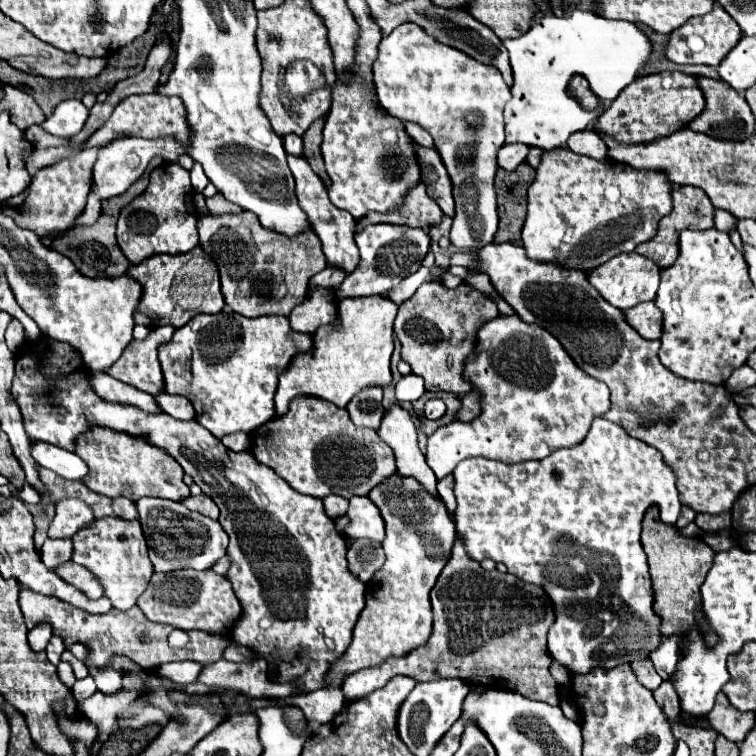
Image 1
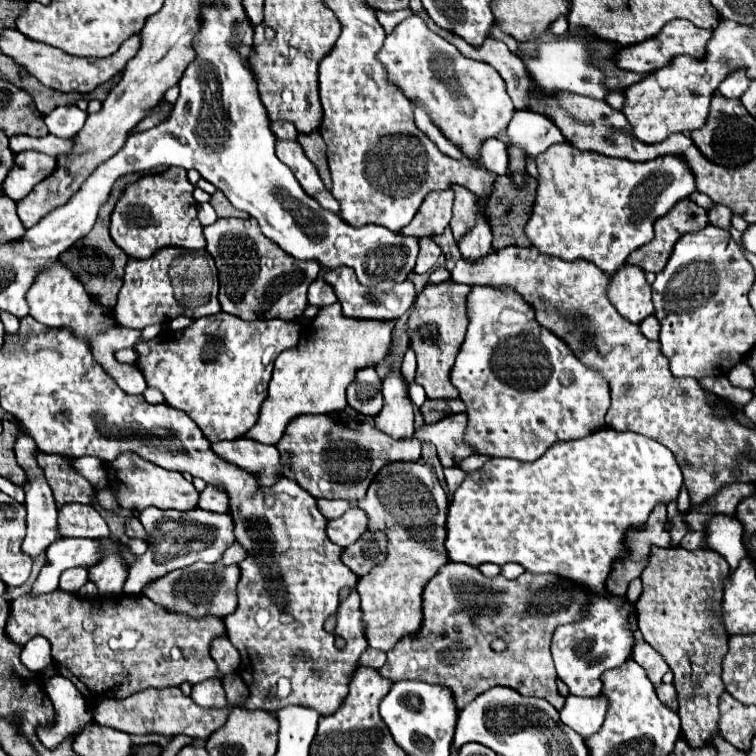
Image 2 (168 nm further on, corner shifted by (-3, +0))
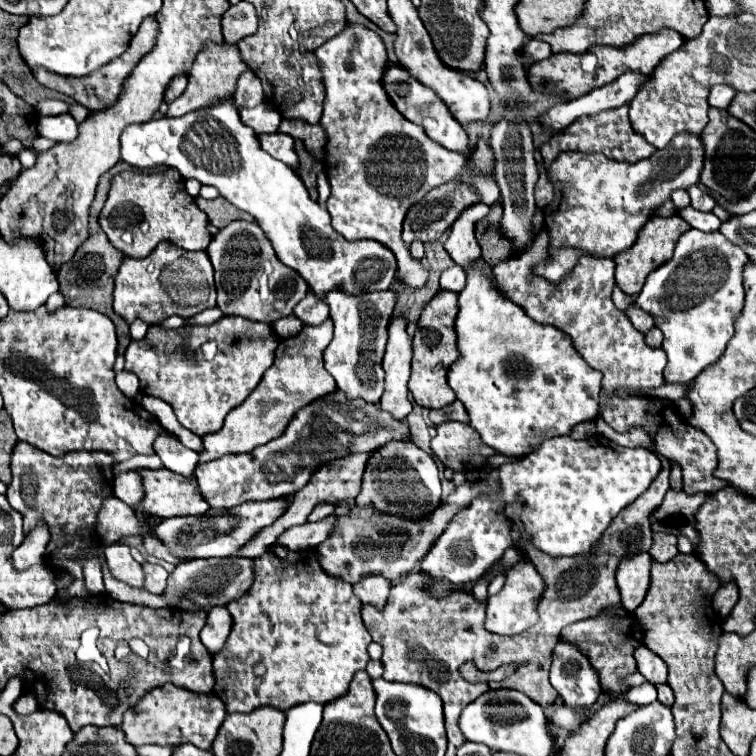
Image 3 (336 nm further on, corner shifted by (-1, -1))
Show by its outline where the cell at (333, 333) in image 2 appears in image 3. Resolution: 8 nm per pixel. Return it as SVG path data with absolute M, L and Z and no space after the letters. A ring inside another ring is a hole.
M327 318L319 326L305 326L297 336L279 340L275 364L265 372L261 384L251 392L251 396L239 406L229 412L225 424L219 432L203 436L203 452L201 462L215 460L223 454L237 454L237 452L251 452L257 446L267 444L269 440L279 438L287 424L293 420L299 408L305 408L319 396L327 396L337 390L337 384L331 374L327 374L323 364L323 352L333 336L331 318Z

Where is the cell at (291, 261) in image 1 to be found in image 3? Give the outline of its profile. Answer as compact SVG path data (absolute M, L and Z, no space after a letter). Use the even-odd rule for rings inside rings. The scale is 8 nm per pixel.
M237 220L227 224L213 236L207 254L215 268L217 306L227 316L243 316L247 320L273 324L293 314L295 304L299 304L309 290L307 282L295 270L279 262L271 242L255 222Z

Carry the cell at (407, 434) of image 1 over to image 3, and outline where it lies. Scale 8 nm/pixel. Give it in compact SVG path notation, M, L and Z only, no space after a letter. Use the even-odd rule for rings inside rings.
M397 318L389 326L389 340L383 358L385 392L379 400L379 408L389 412L395 420L405 420L411 412L409 402L409 370L411 370L411 340L405 332L403 318Z

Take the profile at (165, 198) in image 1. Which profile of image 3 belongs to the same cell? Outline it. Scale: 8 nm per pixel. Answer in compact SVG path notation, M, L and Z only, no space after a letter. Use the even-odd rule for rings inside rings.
M173 168L159 174L117 174L111 182L109 198L101 210L99 224L111 244L131 258L145 258L163 240L183 250L205 250L211 242L211 234L205 228L205 212L199 210L195 198L187 194L183 178Z

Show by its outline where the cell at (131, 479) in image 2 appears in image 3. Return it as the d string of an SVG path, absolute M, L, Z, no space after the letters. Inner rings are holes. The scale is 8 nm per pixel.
M141 468L141 470L137 470L137 474L141 476L143 490L145 490L143 500L137 506L139 514L163 520L163 518L171 518L171 516L189 516L189 514L199 516L209 510L209 504L203 500L199 488L195 488L195 478L185 478L185 476L175 474L167 468L161 468L161 470Z

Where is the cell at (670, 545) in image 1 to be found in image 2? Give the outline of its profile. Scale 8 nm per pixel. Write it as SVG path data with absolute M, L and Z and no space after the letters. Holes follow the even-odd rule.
M653 547L649 565L641 575L643 595L635 603L643 639L663 655L673 671L679 697L681 735L691 747L705 747L719 729L719 697L725 691L721 661L727 651L727 631L721 621L723 579L729 575L727 561L715 551L687 551Z

